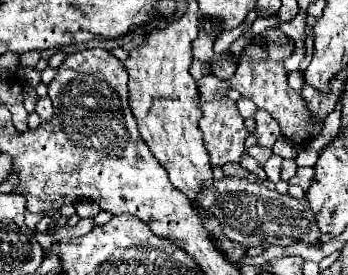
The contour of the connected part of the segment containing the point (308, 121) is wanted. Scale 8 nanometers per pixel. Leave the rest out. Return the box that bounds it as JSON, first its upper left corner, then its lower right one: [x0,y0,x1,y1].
[229,57,323,145]

